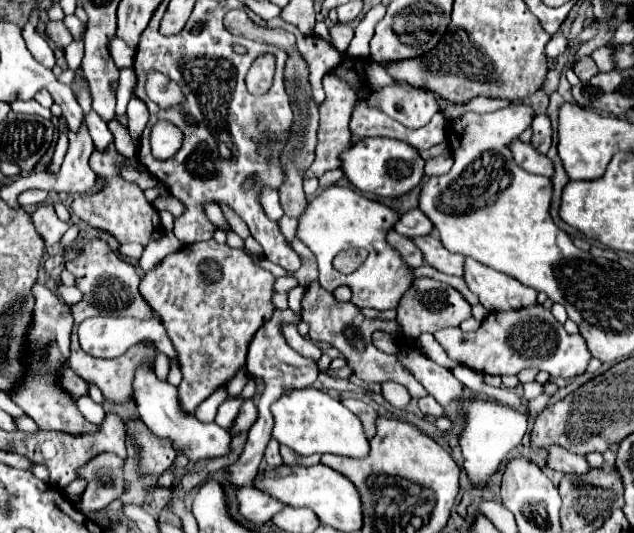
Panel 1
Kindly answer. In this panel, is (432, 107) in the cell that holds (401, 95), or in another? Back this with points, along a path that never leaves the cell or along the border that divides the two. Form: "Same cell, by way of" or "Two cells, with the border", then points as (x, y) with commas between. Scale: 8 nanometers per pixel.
Same cell, by way of (420, 103), (426, 111)

